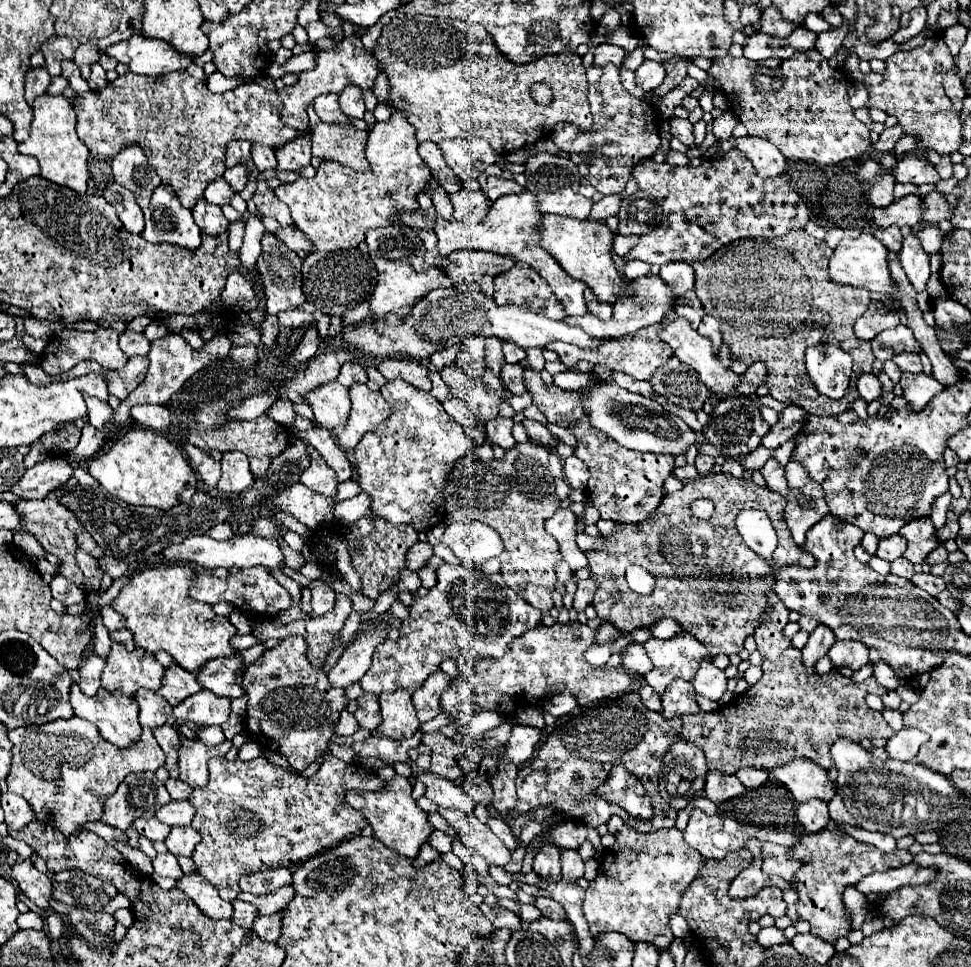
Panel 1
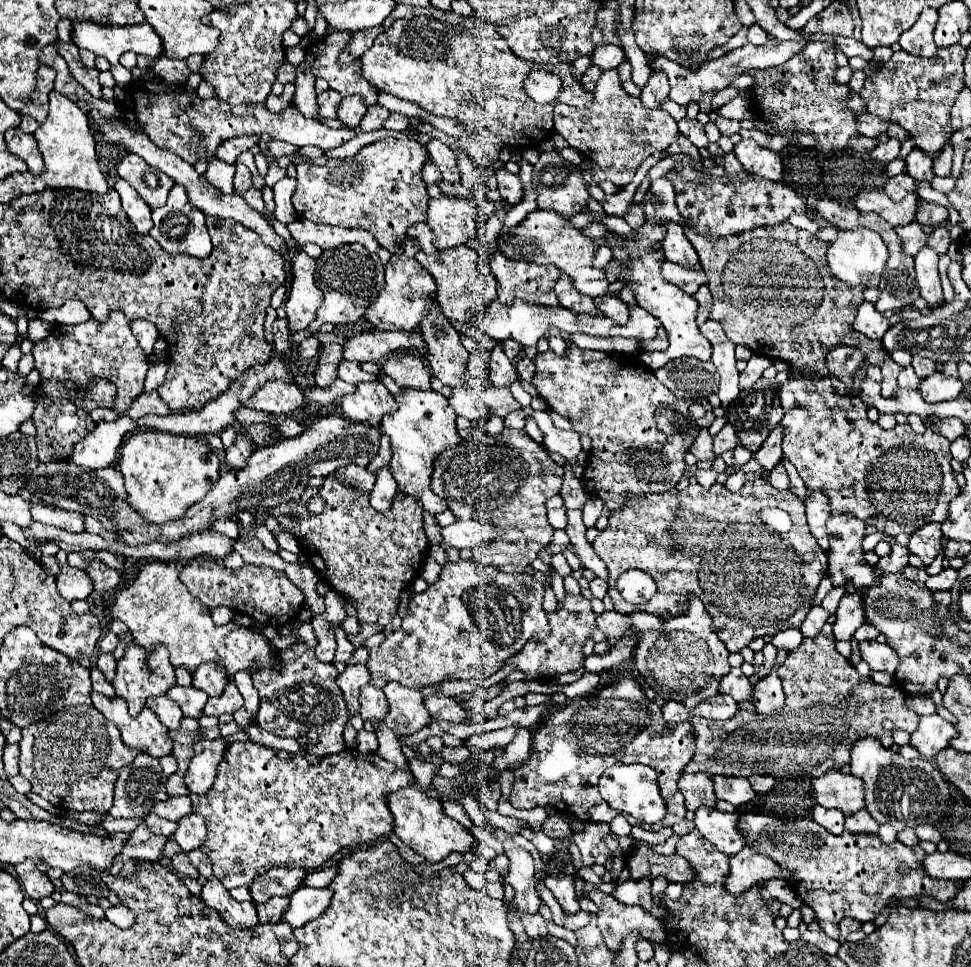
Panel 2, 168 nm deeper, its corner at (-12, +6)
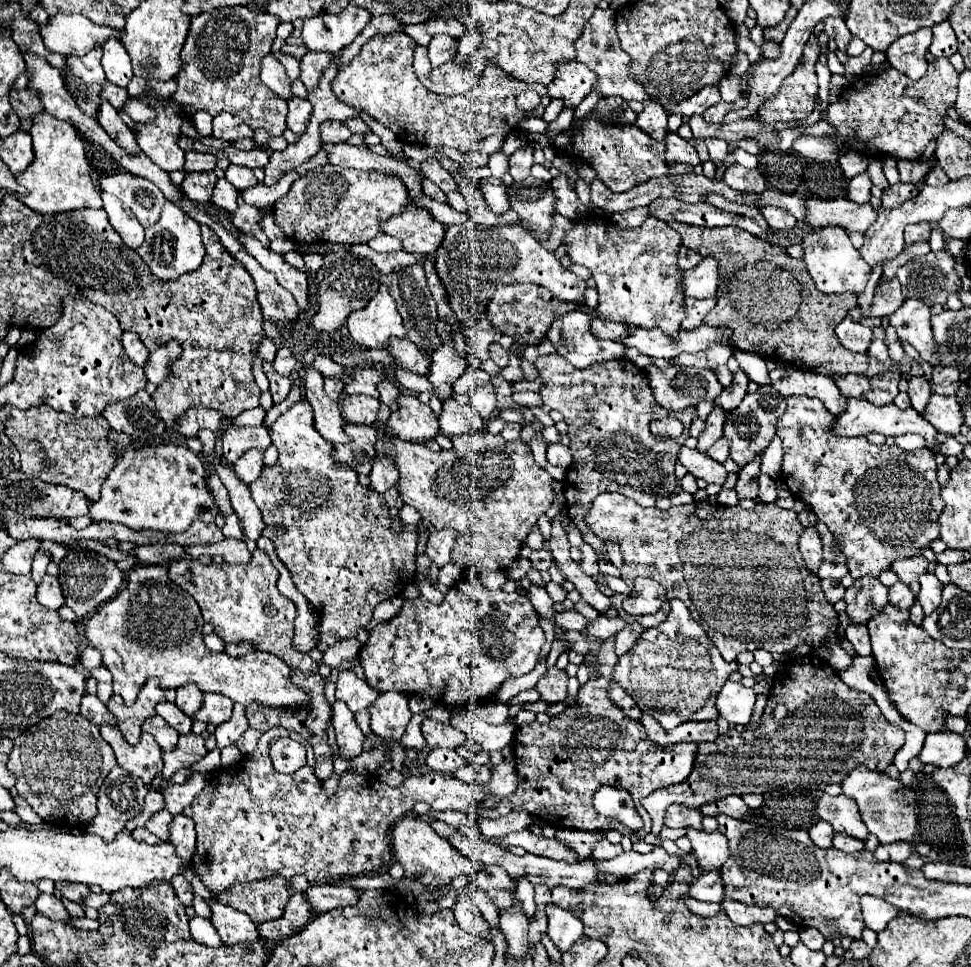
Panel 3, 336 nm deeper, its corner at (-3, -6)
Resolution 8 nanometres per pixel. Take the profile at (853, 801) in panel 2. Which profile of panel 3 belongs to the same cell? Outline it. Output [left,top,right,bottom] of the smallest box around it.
[818,795,868,841]

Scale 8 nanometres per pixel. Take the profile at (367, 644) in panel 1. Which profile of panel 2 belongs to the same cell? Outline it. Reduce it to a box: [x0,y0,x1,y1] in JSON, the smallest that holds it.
[337,663,371,713]

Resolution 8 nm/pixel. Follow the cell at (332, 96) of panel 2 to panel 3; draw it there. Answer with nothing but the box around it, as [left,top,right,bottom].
[286,97,312,133]

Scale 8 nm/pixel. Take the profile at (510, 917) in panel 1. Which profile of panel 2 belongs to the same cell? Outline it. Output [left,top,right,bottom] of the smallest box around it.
[521,913,547,939]

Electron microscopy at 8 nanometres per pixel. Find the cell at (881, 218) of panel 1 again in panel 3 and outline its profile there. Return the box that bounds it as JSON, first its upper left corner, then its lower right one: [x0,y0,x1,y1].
[806,197,876,233]

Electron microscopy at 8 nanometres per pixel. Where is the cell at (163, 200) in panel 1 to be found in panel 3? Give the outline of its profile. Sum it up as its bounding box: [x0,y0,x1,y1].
[136,203,204,281]

